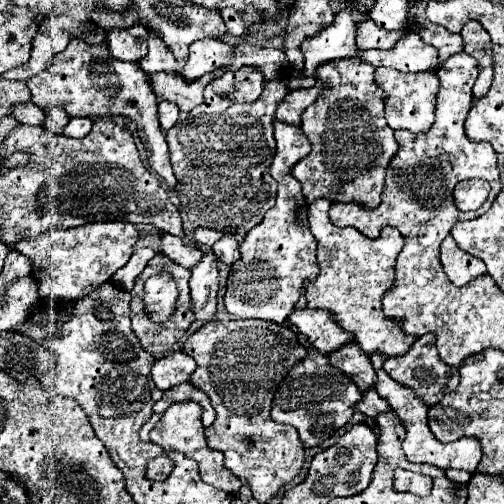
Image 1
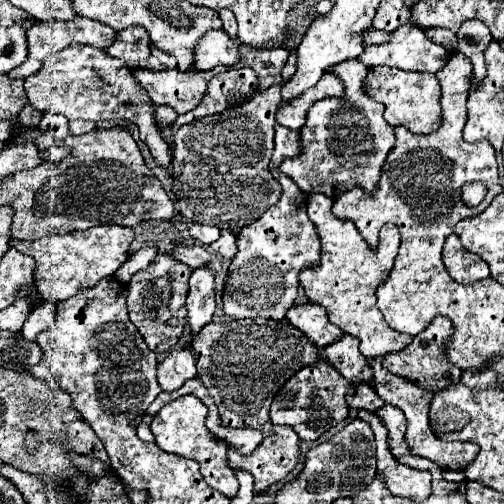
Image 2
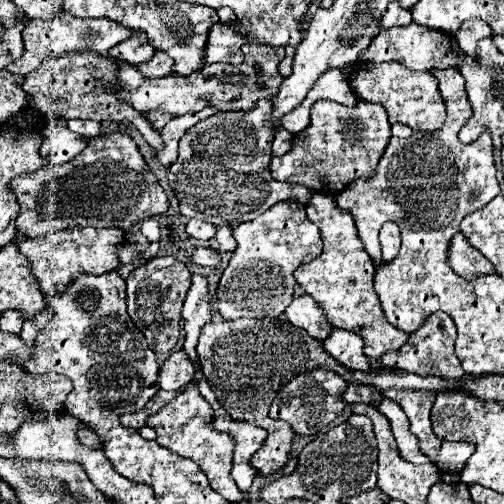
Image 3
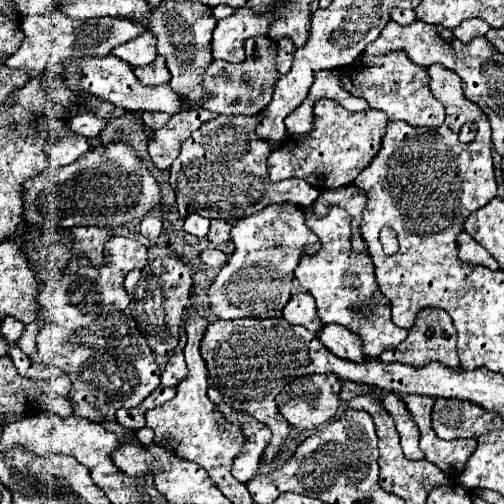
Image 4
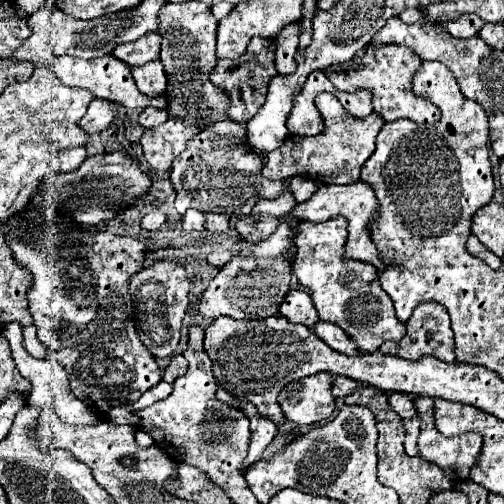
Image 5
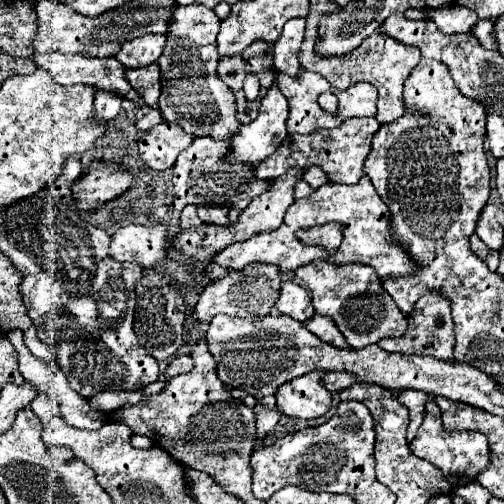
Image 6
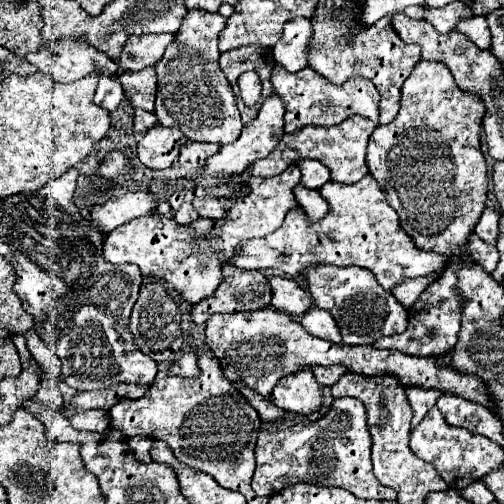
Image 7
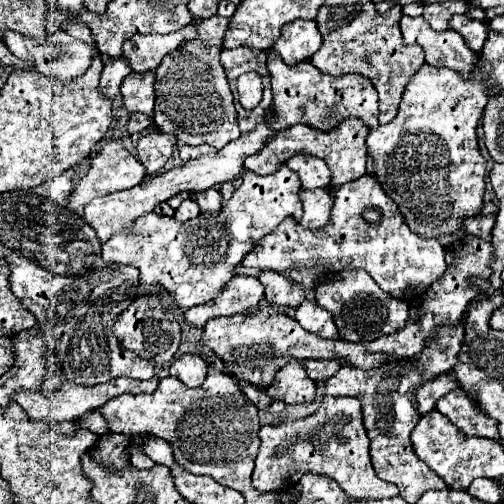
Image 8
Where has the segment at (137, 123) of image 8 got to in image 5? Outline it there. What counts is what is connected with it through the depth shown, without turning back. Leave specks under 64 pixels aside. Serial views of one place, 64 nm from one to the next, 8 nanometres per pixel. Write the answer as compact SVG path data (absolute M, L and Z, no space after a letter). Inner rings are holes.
M144 108L142 112L140 112L140 124L144 126L144 128L154 128L154 126L158 126L158 124L164 124L166 120L168 120L170 116L168 116L168 112L166 110L156 110L156 108Z

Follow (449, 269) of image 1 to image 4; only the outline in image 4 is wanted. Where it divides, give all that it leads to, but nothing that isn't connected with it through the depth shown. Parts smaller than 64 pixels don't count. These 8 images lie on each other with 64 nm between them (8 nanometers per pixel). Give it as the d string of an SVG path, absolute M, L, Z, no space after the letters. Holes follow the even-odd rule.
M463 231L457 238L459 253L458 257L462 262L467 262L472 265L479 265L479 263L492 270L499 269L499 265L492 258L489 252L478 244L467 232Z

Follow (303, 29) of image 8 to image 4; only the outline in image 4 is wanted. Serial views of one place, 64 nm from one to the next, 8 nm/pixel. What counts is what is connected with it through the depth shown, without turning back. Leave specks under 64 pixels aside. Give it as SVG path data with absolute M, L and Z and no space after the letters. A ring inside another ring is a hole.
M290 38L278 40L278 64L276 64L276 68L278 68L280 74L290 72L290 68L292 68L292 58L294 58L294 50L296 50L296 48L294 48L294 44L292 44Z

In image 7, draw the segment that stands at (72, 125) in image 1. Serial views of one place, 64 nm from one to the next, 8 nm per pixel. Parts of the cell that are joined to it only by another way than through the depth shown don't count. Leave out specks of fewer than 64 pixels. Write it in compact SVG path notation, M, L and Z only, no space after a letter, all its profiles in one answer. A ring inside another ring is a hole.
M100 76L100 82L98 82L98 88L96 88L94 100L96 100L96 104L100 104L100 108L104 108L104 110L108 110L112 114L118 108L118 104L122 100L126 100L124 90L120 88L118 78Z

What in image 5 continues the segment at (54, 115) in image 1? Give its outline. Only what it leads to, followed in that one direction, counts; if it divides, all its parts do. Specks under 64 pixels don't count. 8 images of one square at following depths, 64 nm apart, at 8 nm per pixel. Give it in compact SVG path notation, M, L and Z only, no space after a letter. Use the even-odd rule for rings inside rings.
M68 148L68 152L58 152L64 156L64 172L72 172L86 158L86 148Z

